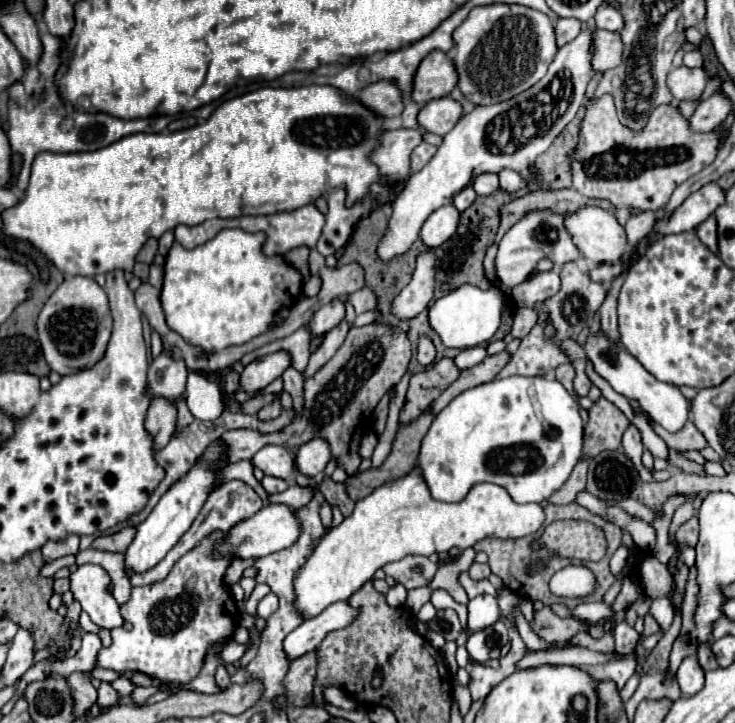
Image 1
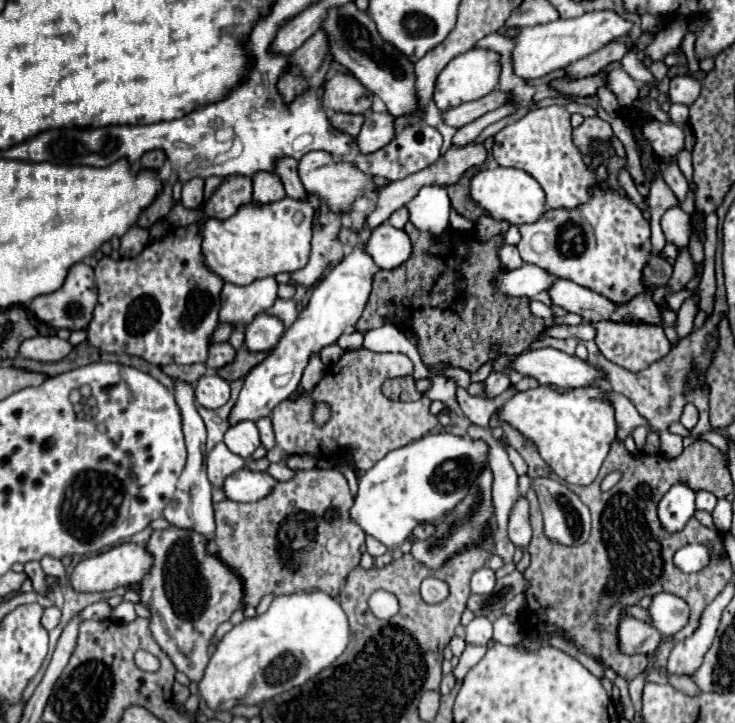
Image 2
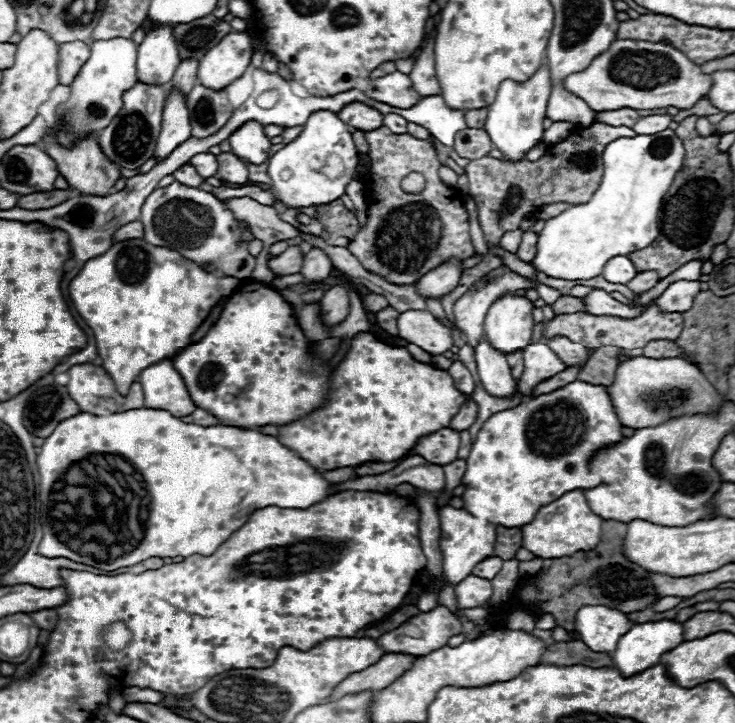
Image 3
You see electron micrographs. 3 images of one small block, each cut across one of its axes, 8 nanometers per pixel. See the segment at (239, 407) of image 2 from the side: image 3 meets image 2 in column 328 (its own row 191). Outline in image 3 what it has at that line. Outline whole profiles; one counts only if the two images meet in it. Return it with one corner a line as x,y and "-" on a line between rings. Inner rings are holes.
316,112
308,118
308,124
304,124
302,134
292,140
288,146
278,150
270,160
268,160
268,174
272,178
272,194
276,204
282,204
286,208
306,208
306,206
320,206
320,204
330,204
332,200
338,200
346,184
354,178
358,166
358,152
352,142
352,134
348,126
334,114
334,112

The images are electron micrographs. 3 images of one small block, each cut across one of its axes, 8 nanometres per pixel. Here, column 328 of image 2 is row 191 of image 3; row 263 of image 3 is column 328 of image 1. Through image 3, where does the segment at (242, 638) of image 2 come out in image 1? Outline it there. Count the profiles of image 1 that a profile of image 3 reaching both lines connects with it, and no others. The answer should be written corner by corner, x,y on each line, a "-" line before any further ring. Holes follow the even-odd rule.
414,468
408,476
380,486
376,492
356,502
354,512
344,522
324,534
310,558
294,574
294,608
302,620
316,618
334,602
348,602
374,572
386,562
408,554
430,556
450,548
470,548
484,538
522,538
538,532
544,522
540,504
516,504
508,492
496,484
476,484
458,504
434,500

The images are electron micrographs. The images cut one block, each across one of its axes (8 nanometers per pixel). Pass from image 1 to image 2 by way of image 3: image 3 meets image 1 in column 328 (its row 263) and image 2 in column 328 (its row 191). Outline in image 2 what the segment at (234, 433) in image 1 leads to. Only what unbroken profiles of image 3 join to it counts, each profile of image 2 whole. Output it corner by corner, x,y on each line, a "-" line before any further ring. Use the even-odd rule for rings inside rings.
366,348
346,350
344,356
324,374
310,396
298,400
284,400
272,410
272,426
276,434
276,446
266,454
270,462
282,462
292,454
312,454
316,458
330,458
336,448
354,446
354,464
360,470
372,468
390,450
404,446
410,440
418,440
436,428
438,420
430,414
432,400
422,396
416,402
396,402
382,394
384,380
402,376
402,366
412,366
412,360
402,352
378,354
-
312,400
328,402
332,408
330,424
324,428
312,422

